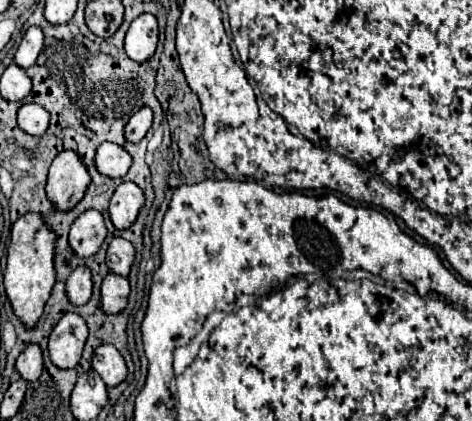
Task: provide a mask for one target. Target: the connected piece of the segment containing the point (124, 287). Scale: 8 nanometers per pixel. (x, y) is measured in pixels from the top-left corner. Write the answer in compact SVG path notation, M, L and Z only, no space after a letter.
M107 274L101 286L101 306L107 314L119 314L127 308L129 302L129 280L119 274Z

